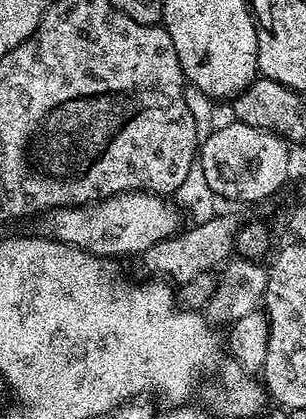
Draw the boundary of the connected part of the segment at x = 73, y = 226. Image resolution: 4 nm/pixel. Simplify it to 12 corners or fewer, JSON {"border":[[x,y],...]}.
{"border":[[131,190],[54,206],[37,238],[143,255],[181,229],[175,201]]}

